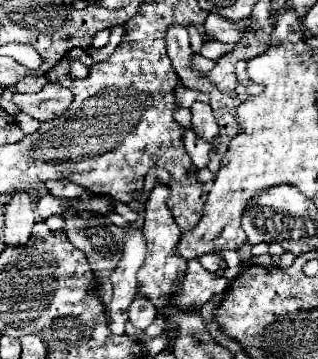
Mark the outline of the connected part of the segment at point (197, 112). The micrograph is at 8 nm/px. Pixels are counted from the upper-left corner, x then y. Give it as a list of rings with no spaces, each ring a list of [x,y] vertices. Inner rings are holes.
[[[194,103],[190,107],[192,111],[192,129],[202,141],[214,141],[220,133],[220,125],[214,117],[214,111],[208,103]]]

